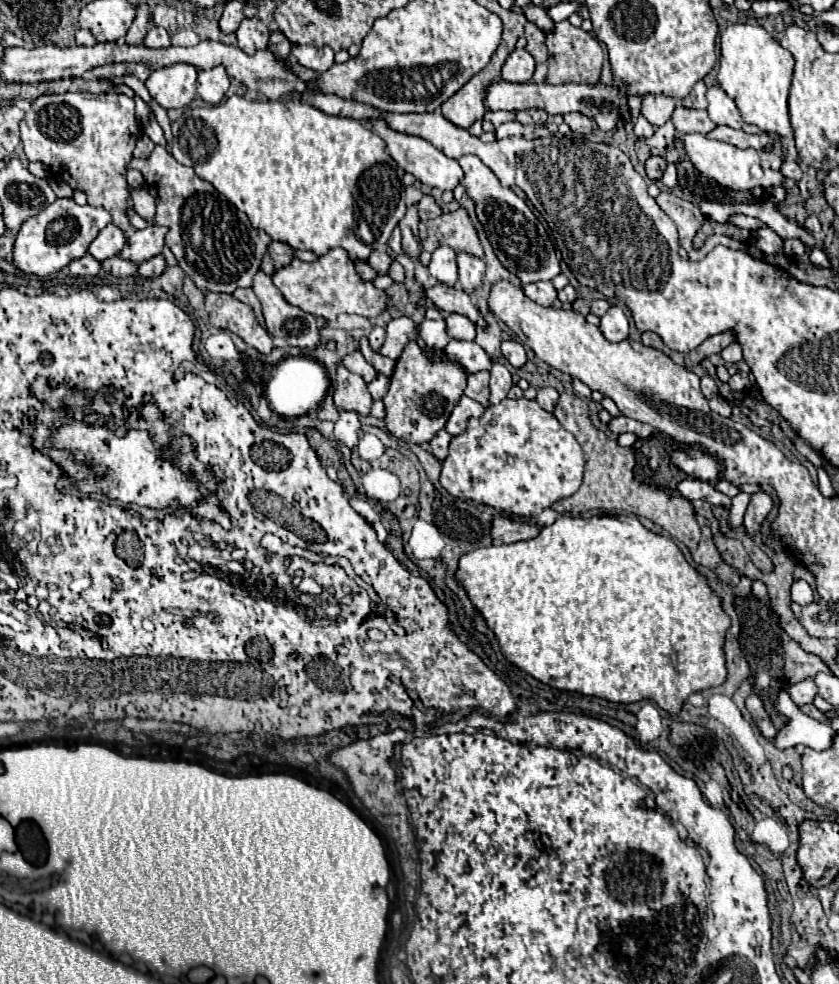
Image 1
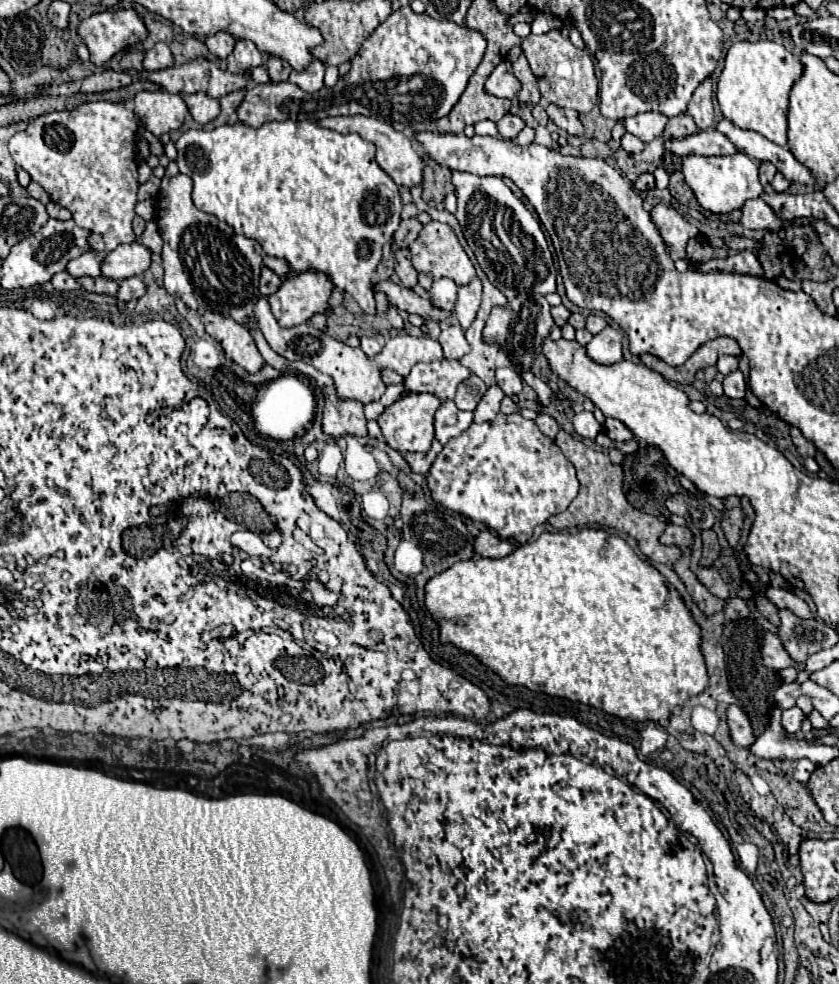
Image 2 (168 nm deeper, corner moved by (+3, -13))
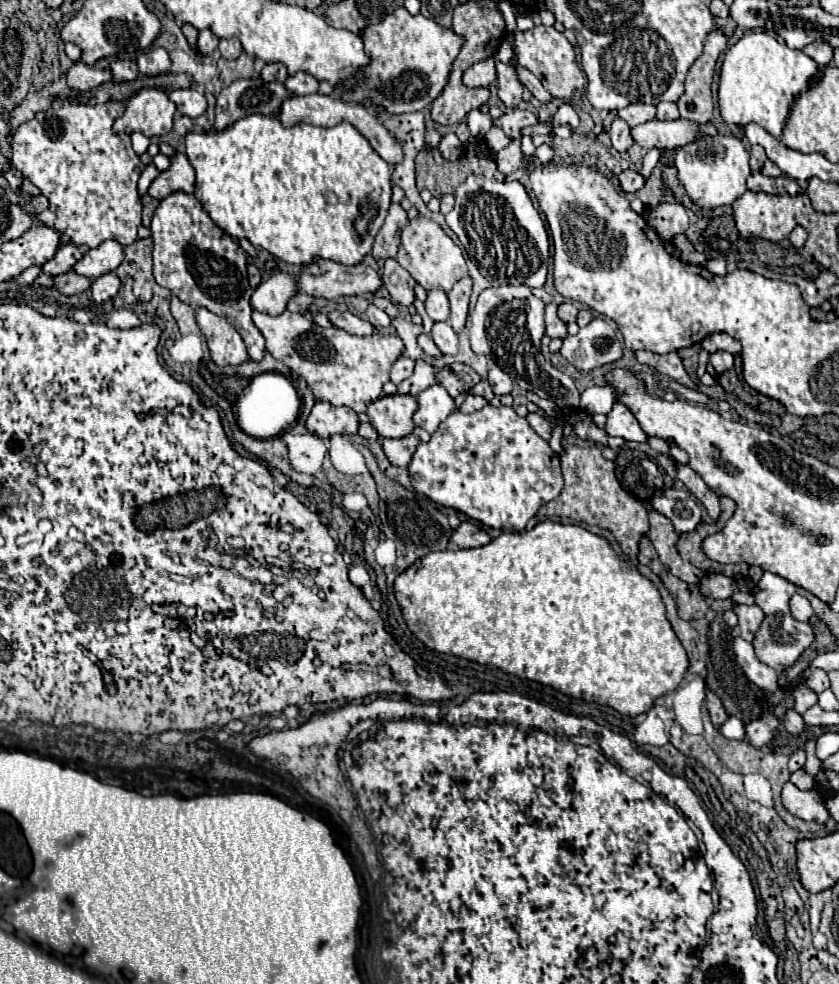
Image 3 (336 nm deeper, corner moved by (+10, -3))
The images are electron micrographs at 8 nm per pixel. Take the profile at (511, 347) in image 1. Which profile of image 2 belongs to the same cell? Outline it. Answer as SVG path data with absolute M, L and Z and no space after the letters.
M501 367L501 369L497 369L495 377L497 377L497 385L505 391L505 395L519 395L519 393L521 393L523 381L521 381L521 377L515 373L515 369L511 369L511 367Z

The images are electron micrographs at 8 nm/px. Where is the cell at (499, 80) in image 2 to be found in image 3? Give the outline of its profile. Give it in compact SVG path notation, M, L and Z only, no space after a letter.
M492 57L470 65L462 75L462 83L466 87L488 87L494 79L496 79L496 67Z

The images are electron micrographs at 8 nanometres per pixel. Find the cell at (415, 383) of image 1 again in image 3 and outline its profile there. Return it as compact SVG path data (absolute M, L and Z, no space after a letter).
M384 395L376 401L372 401L372 405L368 405L368 419L372 423L372 427L378 431L380 437L392 437L392 439L400 439L406 437L416 423L412 421L412 413L416 411L416 397L410 395Z

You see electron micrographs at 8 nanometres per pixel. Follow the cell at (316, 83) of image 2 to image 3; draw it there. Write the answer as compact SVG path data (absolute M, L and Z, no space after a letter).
M296 73L292 77L286 79L284 87L294 93L294 95L308 95L308 93L316 93L318 91L318 81L310 75L310 73Z

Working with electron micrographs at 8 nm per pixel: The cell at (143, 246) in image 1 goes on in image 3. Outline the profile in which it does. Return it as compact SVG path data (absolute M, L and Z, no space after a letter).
M106 241L96 249L88 249L84 257L72 267L72 271L88 279L96 279L104 273L112 273L122 259L124 259L122 245L116 245L116 241Z

